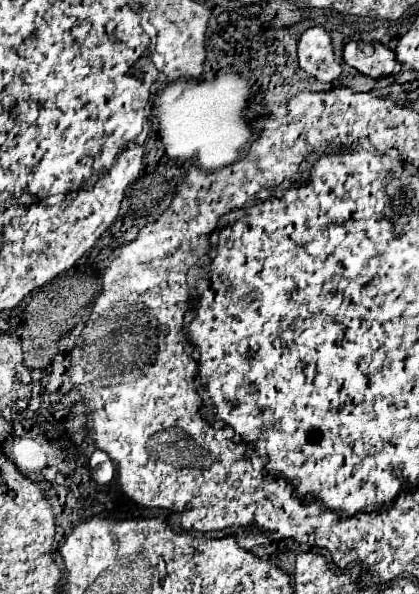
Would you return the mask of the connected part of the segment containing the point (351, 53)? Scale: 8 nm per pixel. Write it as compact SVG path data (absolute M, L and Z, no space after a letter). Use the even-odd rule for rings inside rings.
M347 42L343 48L343 60L371 78L391 76L401 70L401 64L395 60L395 52L379 42Z

